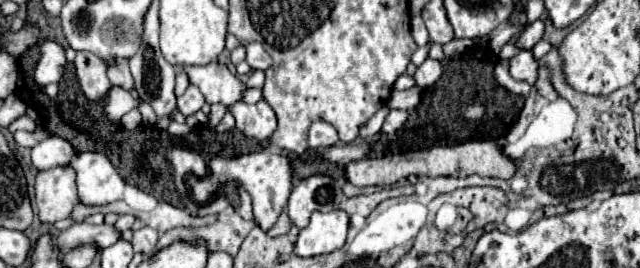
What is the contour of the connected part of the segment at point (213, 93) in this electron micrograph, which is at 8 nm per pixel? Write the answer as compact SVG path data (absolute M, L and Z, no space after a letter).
M212 61L204 67L180 67L186 75L190 85L196 85L202 95L206 97L206 101L212 103L222 103L222 105L232 105L236 101L240 101L242 97L242 89L246 85L242 85L236 75L230 73L230 69L224 63Z

